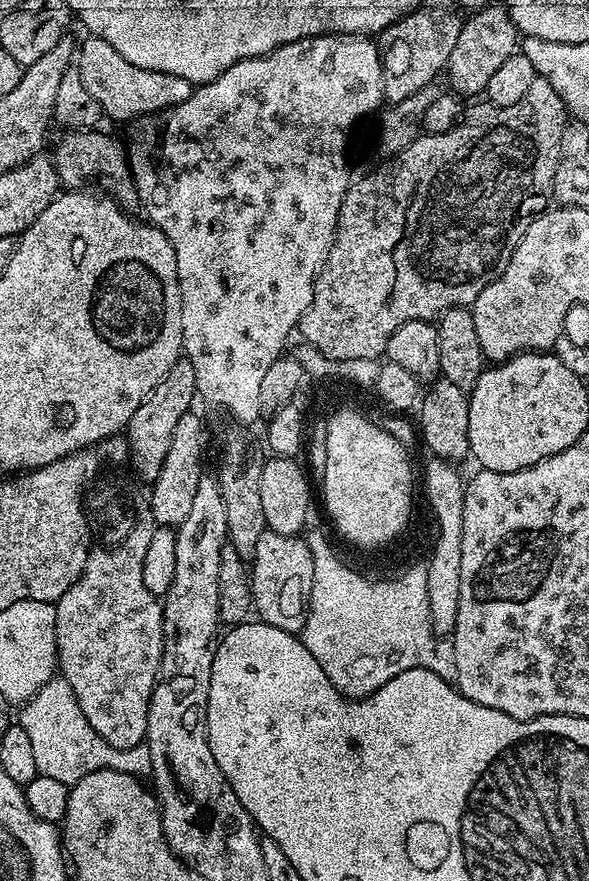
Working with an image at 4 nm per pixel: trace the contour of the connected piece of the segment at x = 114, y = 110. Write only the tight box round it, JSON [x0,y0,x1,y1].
[78,34,193,122]

